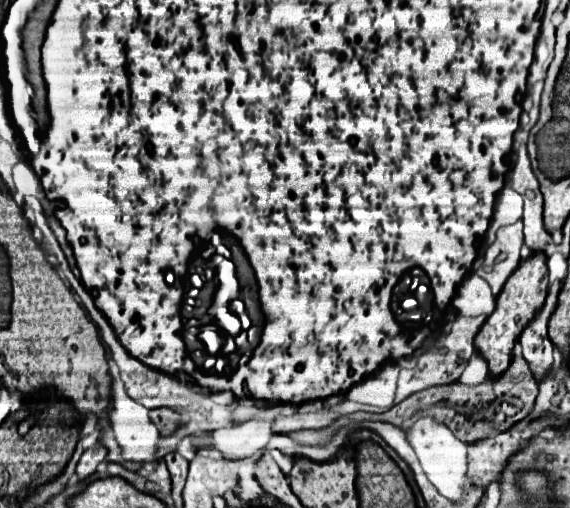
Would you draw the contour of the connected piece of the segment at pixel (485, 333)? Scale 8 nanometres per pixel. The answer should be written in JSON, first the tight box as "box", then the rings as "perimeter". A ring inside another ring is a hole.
{"box":[474,254,548,378],"perimeter":[[[532,254],[524,264],[518,266],[518,270],[508,278],[508,282],[504,284],[498,300],[496,300],[496,308],[494,312],[488,316],[488,320],[484,322],[482,330],[478,332],[476,340],[474,340],[474,348],[476,352],[486,360],[488,364],[488,374],[492,378],[498,378],[502,372],[506,372],[506,368],[510,366],[512,360],[512,350],[516,340],[522,334],[522,328],[526,328],[526,324],[530,324],[530,320],[534,320],[538,308],[542,308],[544,300],[548,294],[548,268],[546,268],[546,256],[542,254]]]}

